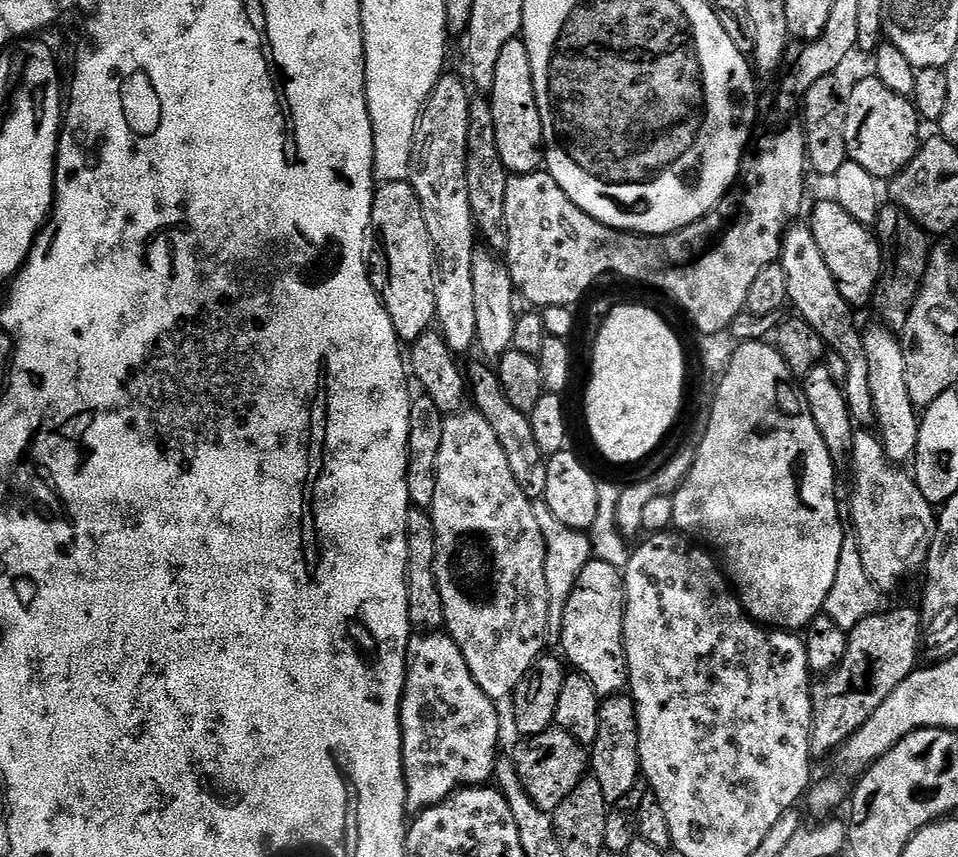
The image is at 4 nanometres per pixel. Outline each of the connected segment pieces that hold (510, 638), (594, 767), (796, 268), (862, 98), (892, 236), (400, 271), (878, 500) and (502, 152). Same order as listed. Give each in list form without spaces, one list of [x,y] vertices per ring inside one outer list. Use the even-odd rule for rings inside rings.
[[[461,410],[444,417],[442,426],[442,446],[438,446],[438,462],[436,463],[436,485],[434,486],[434,502],[430,509],[432,525],[434,526],[434,538],[436,549],[434,550],[434,578],[438,586],[438,594],[442,598],[442,610],[444,611],[444,628],[447,635],[462,650],[466,658],[466,666],[470,666],[470,674],[478,686],[491,698],[493,702],[507,701],[515,693],[516,687],[522,682],[522,678],[534,666],[534,662],[545,651],[547,632],[547,584],[546,584],[546,542],[538,530],[537,520],[532,509],[533,501],[514,482],[514,473],[510,471],[510,465],[506,463],[506,454],[498,442],[490,422],[482,418],[482,414],[475,410]]]
[[[617,694],[603,697],[598,714],[598,738],[590,746],[590,772],[596,777],[602,794],[610,802],[624,800],[632,792],[636,779],[641,779],[640,751],[638,750],[638,718],[636,703],[631,695]]]
[[[793,222],[785,229],[780,242],[779,264],[786,274],[786,290],[788,304],[796,307],[795,315],[805,320],[820,335],[831,351],[842,356],[848,369],[842,385],[844,397],[853,421],[860,426],[873,423],[872,399],[870,398],[870,370],[866,367],[866,350],[861,329],[856,329],[852,321],[853,305],[842,298],[838,290],[838,282],[834,282],[834,274],[830,274],[830,266],[826,266],[826,258],[822,258],[822,250],[818,250],[818,242],[814,242],[814,234],[807,223]]]
[[[874,74],[858,81],[845,97],[846,146],[848,159],[858,163],[871,176],[884,182],[899,175],[917,154],[922,143],[920,127],[922,121],[918,116],[915,103],[907,97],[894,94],[889,87],[882,84]]]
[[[892,202],[881,207],[874,225],[874,235],[880,244],[882,267],[876,291],[870,297],[870,305],[872,304],[873,310],[885,320],[881,321],[889,329],[899,330],[906,326],[906,318],[910,314],[913,302],[916,301],[920,283],[926,274],[930,236],[915,220],[908,217],[903,208]]]
[[[389,180],[381,183],[372,199],[371,235],[376,240],[376,256],[386,260],[386,268],[374,272],[372,284],[384,304],[390,322],[394,322],[396,336],[401,342],[417,340],[421,334],[433,327],[436,319],[434,302],[434,253],[428,240],[426,218],[418,202],[418,194],[411,183],[402,180]]]
[[[860,430],[852,437],[852,454],[850,457],[850,469],[852,468],[852,524],[850,520],[850,528],[856,537],[860,553],[862,554],[862,566],[866,570],[866,574],[872,580],[872,583],[880,589],[881,593],[888,594],[892,592],[907,576],[912,576],[916,571],[919,573],[921,569],[928,563],[928,552],[932,549],[932,538],[936,535],[936,518],[938,515],[937,509],[927,498],[922,494],[922,490],[918,490],[915,479],[911,475],[904,473],[903,467],[897,466],[888,459],[884,453],[884,447],[880,444],[879,435],[873,434],[868,430]]]
[[[517,38],[502,46],[498,66],[494,66],[494,86],[490,93],[494,114],[494,131],[498,134],[498,154],[509,173],[537,171],[545,163],[542,118],[536,109],[534,78],[530,70],[530,54],[523,39]]]

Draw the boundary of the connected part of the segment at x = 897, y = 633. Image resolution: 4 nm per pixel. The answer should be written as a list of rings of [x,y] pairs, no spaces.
[[[896,608],[889,616],[877,614],[868,616],[858,626],[848,632],[848,649],[846,658],[842,658],[840,665],[823,678],[812,684],[812,754],[820,758],[823,752],[835,749],[844,743],[852,733],[857,732],[890,698],[890,694],[902,681],[915,672],[918,667],[918,653],[921,651],[922,616],[912,608]]]

